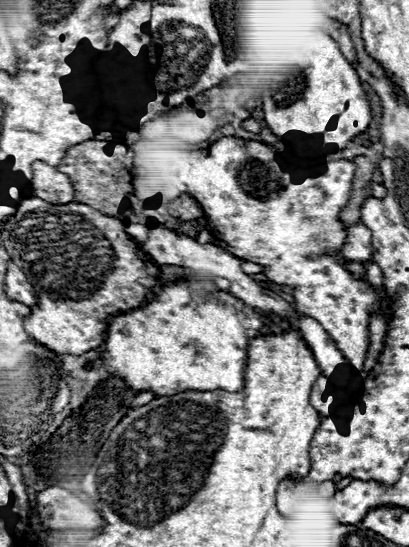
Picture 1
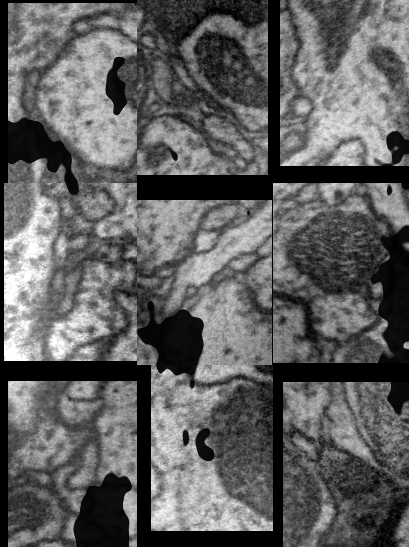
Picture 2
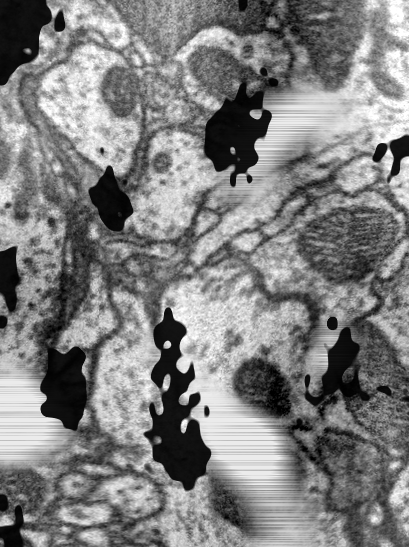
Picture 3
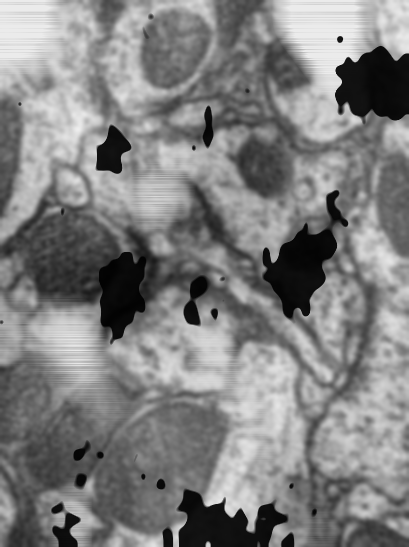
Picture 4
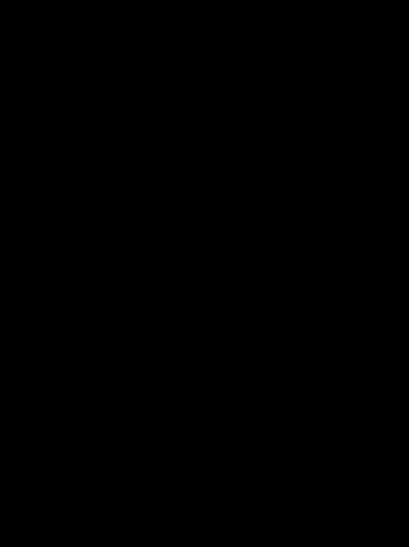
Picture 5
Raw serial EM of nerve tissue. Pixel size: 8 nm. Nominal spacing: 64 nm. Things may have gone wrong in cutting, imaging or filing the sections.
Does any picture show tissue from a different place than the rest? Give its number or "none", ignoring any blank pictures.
none

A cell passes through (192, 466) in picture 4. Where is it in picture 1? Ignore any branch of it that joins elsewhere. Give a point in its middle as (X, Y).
(187, 477)

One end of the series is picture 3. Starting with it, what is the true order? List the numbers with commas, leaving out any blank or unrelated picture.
3, 2, 1, 4

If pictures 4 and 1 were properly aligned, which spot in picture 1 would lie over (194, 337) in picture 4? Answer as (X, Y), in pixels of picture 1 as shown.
(203, 336)

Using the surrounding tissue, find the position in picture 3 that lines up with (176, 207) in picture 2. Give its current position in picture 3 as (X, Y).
(174, 189)

